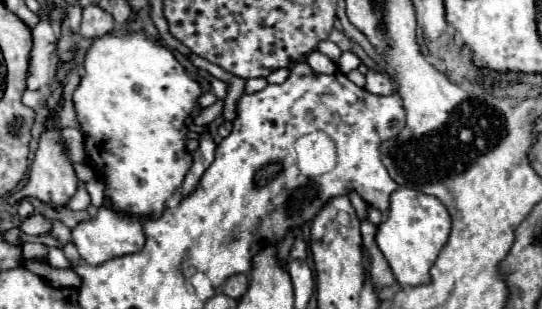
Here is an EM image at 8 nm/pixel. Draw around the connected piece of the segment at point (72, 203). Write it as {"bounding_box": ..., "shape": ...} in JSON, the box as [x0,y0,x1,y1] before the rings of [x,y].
{"bounding_box":[67,182,91,210],"shape":[[[79,182],[77,192],[67,202],[67,208],[69,210],[85,210],[89,204],[91,204],[91,200],[89,200],[89,192],[85,188],[85,182]]]}

